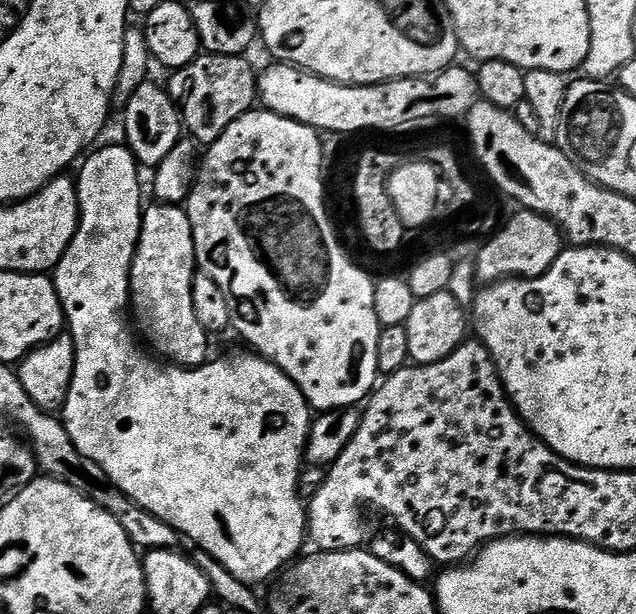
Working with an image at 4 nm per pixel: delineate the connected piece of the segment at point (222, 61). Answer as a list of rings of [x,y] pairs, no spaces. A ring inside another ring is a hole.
[[[204,53],[181,71],[171,72],[172,80],[166,83],[166,90],[180,108],[180,118],[187,134],[197,144],[207,145],[218,141],[231,123],[257,106],[258,75],[255,70],[252,72],[248,61],[238,55]]]

